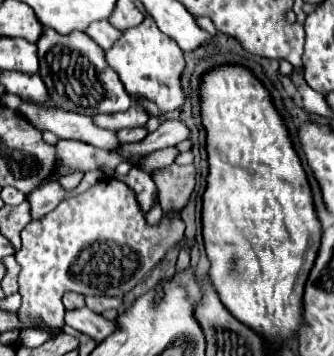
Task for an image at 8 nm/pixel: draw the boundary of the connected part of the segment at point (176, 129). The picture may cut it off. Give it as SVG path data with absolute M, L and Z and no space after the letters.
M166 119L160 123L160 127L154 133L148 133L144 141L140 143L126 143L120 153L126 155L148 155L152 151L164 149L164 147L174 147L190 137L190 129L186 127L184 121L178 119Z

